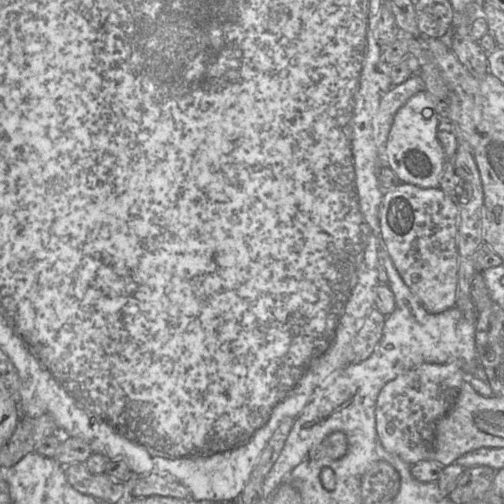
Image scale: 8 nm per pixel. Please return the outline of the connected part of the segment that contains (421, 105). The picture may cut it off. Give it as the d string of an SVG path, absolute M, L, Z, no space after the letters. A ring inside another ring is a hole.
M426 91L413 95L394 116L386 140L386 164L402 183L421 188L439 188L440 176L447 158L437 138L440 116Z

